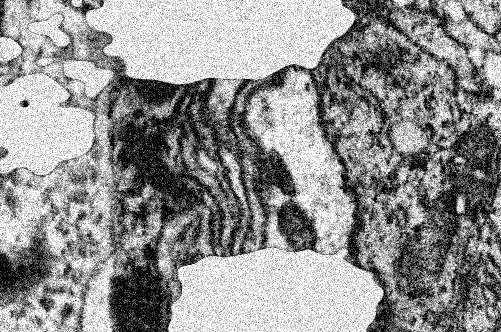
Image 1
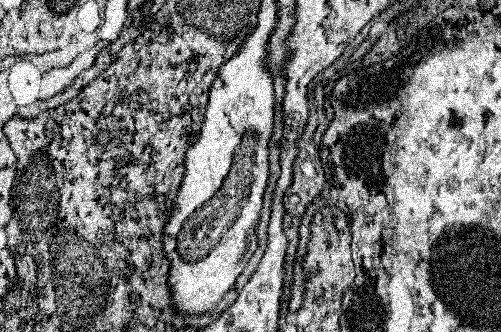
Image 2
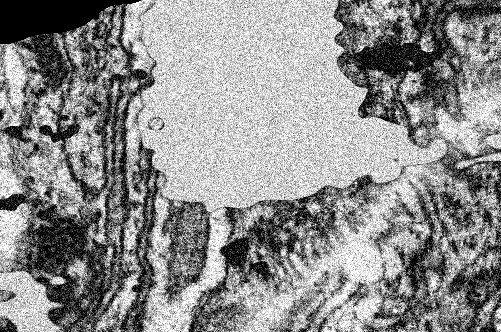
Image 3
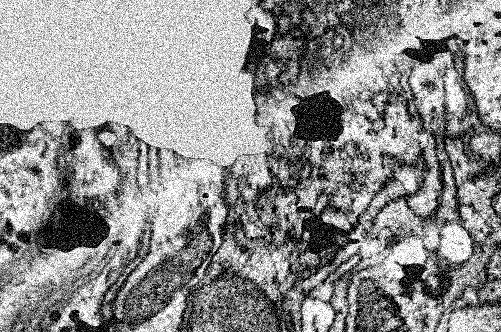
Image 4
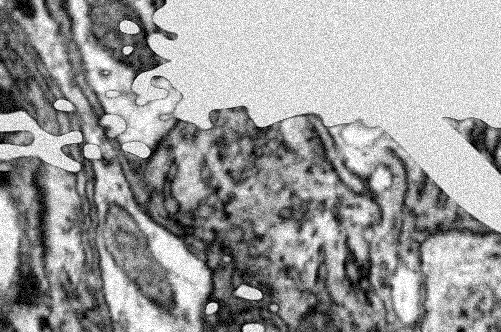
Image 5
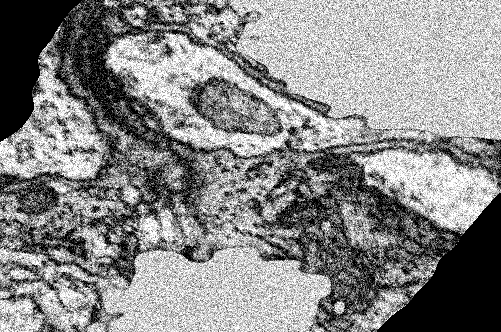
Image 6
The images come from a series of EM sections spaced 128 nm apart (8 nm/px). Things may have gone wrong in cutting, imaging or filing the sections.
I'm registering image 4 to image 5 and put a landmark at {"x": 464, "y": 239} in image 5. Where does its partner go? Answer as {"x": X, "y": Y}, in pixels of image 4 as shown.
{"x": 496, "y": 109}

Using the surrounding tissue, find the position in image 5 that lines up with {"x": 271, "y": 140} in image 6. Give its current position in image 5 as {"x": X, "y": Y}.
{"x": 125, "y": 181}

